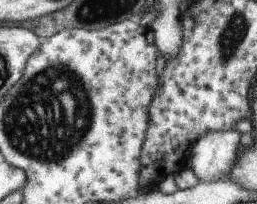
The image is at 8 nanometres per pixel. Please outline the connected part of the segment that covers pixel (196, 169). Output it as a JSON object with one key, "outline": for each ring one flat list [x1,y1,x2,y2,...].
{"outline":[[205,132,192,145,187,167,199,181,221,180,231,172,231,164,235,164,240,150,238,132]]}

